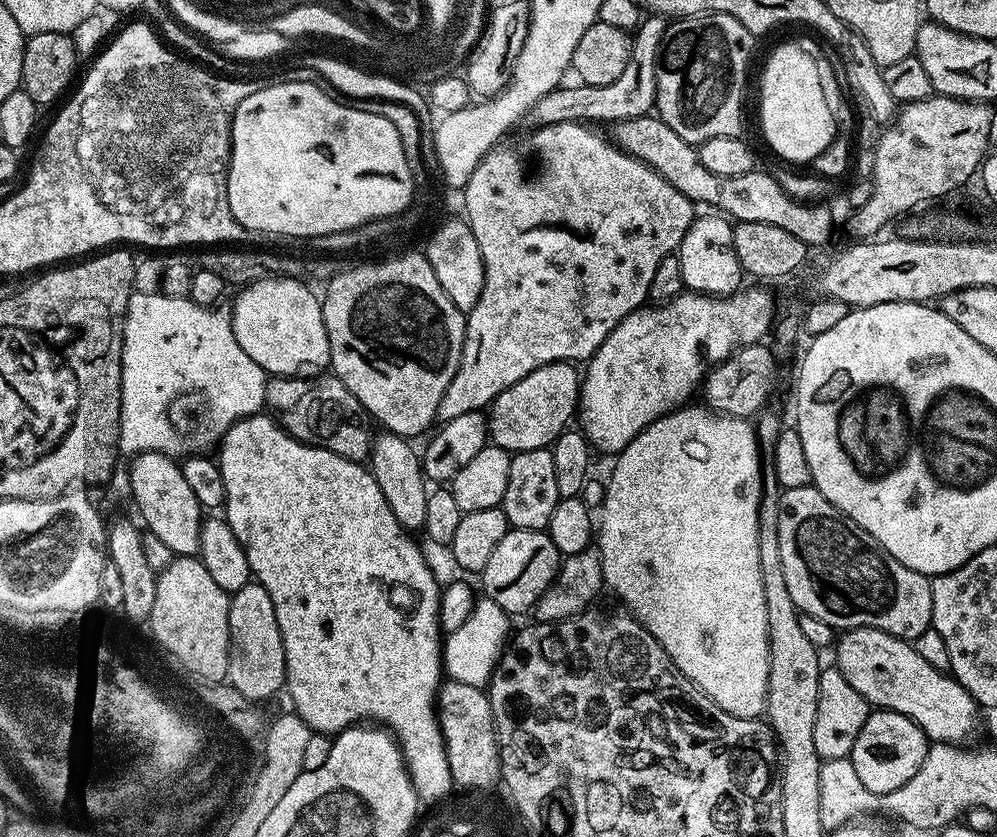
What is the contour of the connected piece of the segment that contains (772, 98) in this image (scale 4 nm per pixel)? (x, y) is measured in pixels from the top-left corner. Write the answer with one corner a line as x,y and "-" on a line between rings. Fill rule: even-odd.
780,44
768,56
768,61
764,64
764,77
760,80
760,124
764,127
764,140
781,156
784,160
789,160
792,164
811,165
814,158
818,158
818,154
822,154
822,150
826,150
826,146
830,146
832,139
838,134
838,129
834,118
830,114
830,106
826,106
826,97
822,95
822,86
818,82
818,66
816,65
816,56
808,53
806,49
799,48
796,44

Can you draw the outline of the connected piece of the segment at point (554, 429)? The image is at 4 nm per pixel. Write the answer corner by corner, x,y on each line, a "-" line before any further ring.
563,360
538,366
522,382
514,382
487,409
488,434
491,443
510,454
548,448
573,423
580,403
582,372
575,363

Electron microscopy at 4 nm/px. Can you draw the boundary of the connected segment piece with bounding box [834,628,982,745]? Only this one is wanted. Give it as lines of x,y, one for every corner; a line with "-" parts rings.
849,628
837,639
834,645
836,652
835,663
840,669
840,673
862,694
862,698
868,700
873,709
886,712
897,712
906,718
910,718
924,730
924,735
929,741
937,744
958,744
963,745
976,732
976,727
980,724
981,709
976,700
965,688
956,681
956,677
930,666
918,654
918,650
907,640
899,640
896,636
886,634
882,630
873,628

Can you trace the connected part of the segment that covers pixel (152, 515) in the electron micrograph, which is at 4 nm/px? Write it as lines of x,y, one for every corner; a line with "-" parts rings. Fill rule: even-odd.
142,452
131,457
127,465
129,482
132,487
131,503
136,503
140,516
144,519
143,527
149,532
158,534
166,546
170,546
173,554
179,556
196,556
200,551
200,525
202,523
202,507
190,490
189,483
183,477
181,465
171,455
164,452

